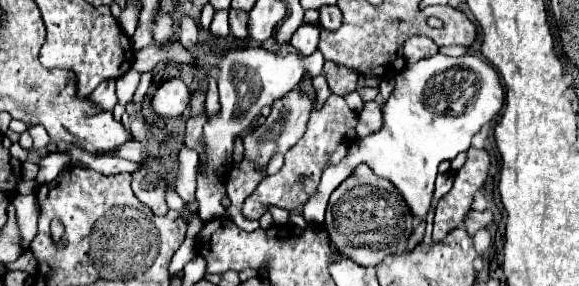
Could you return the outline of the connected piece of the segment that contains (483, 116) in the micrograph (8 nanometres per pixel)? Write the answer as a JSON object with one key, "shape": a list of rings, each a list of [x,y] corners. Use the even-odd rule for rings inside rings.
{"shape":[[[439,53],[413,65],[407,63],[395,77],[395,89],[389,101],[381,107],[385,119],[381,131],[355,141],[341,163],[323,171],[317,195],[303,207],[305,221],[315,225],[324,222],[331,191],[335,191],[359,163],[367,163],[377,175],[389,179],[403,195],[413,217],[425,219],[435,193],[437,165],[467,151],[471,147],[471,137],[487,125],[501,107],[503,85],[499,73],[477,55],[447,57]],[[427,107],[431,107],[431,111],[427,111]]]}

